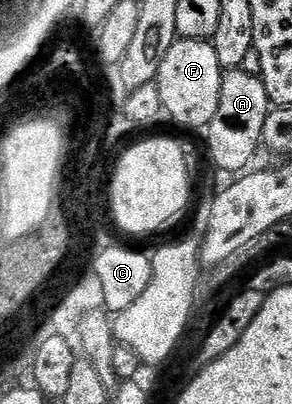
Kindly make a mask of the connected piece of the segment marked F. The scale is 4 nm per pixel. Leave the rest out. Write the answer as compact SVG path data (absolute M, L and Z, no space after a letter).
M176 40L164 56L156 80L165 116L171 117L178 125L205 130L216 115L216 107L220 107L223 72L211 42Z

